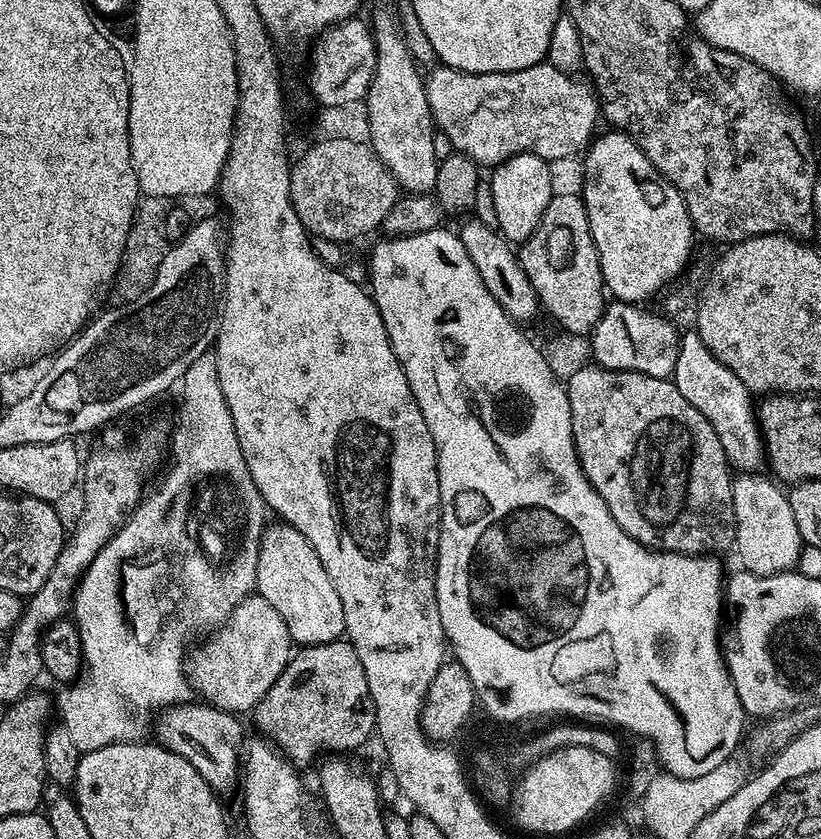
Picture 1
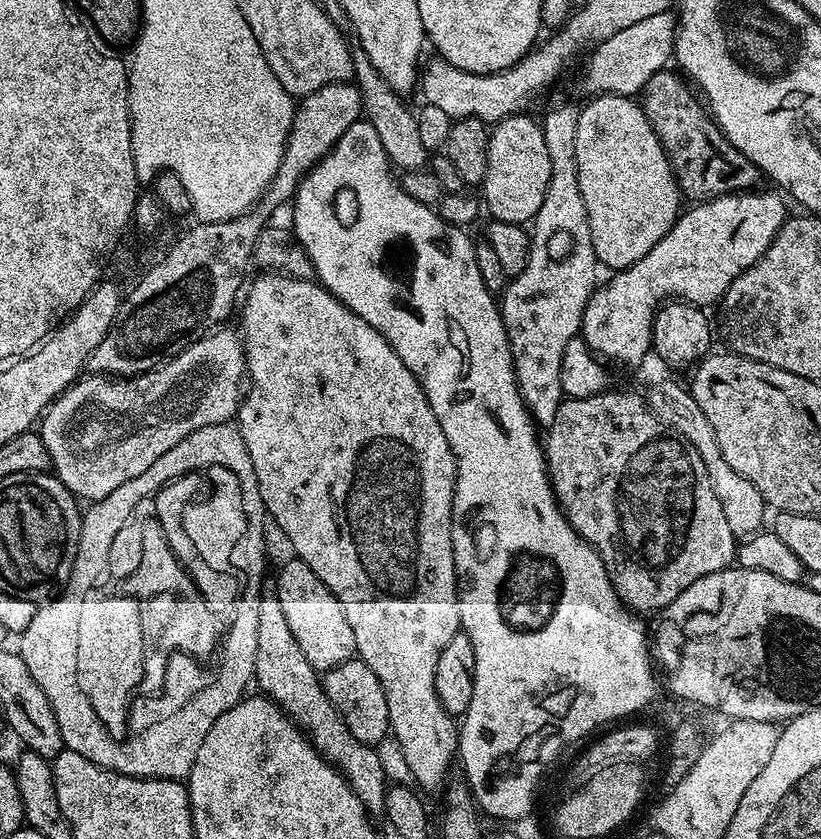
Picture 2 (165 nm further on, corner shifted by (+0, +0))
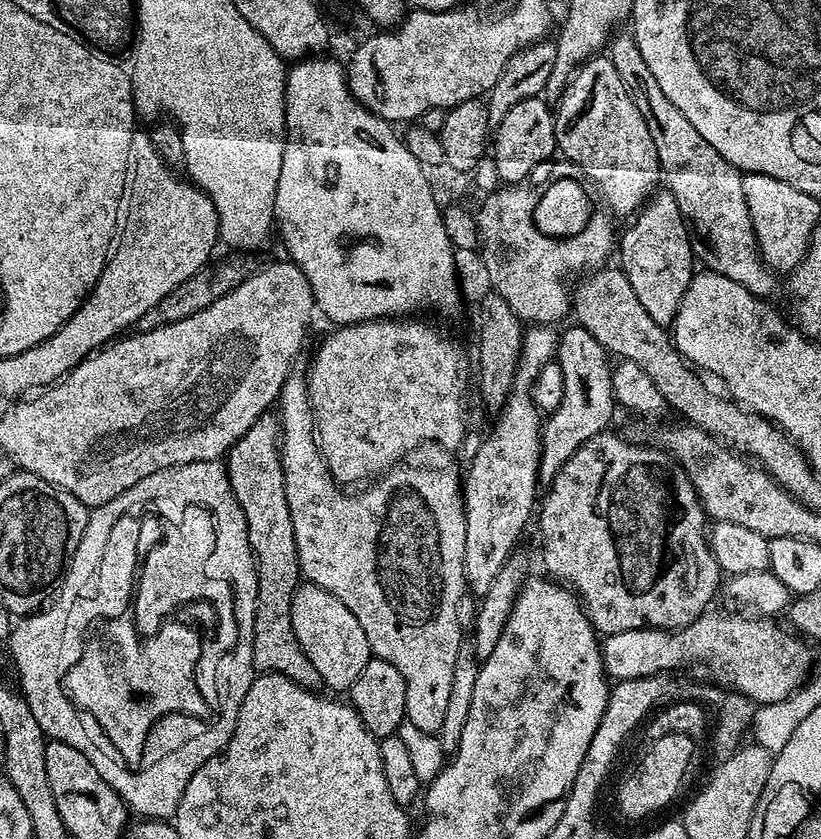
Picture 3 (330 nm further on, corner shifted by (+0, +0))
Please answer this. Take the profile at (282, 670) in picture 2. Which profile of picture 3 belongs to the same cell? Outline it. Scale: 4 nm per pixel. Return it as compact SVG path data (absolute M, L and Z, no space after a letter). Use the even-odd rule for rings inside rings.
M265 414L242 434L242 438L226 453L230 486L242 506L246 518L252 555L256 558L256 613L252 639L252 667L257 673L277 672L303 688L321 687L318 670L298 646L294 622L290 622L292 595L302 583L298 546L294 542L294 522L290 522L290 506L286 502L286 482L280 461L280 426L277 417Z

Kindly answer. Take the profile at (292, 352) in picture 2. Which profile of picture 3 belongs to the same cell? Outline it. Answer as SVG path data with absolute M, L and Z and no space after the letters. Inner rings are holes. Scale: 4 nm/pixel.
M293 374L282 386L278 401L278 423L280 426L280 461L282 474L286 482L286 502L290 506L290 522L294 522L294 542L298 546L298 562L301 577L309 584L317 584L322 590L334 594L354 618L358 618L358 626L366 630L366 642L370 642L373 657L390 662L390 666L398 669L398 674L406 682L407 723L418 726L423 732L439 733L442 718L446 718L446 706L450 699L450 681L454 675L454 658L458 658L462 641L460 641L460 599L466 596L464 582L464 547L466 546L466 518L464 517L464 494L462 480L452 468L404 468L393 466L379 478L373 479L367 486L361 487L357 496L345 490L333 480L326 466L324 456L320 452L316 434L316 421L312 418L312 403L308 400L308 382L303 375Z

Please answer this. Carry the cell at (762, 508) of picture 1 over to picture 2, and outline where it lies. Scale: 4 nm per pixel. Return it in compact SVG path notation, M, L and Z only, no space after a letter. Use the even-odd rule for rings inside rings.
M664 380L661 384L652 384L646 391L648 407L675 435L685 439L706 462L706 470L710 474L710 486L714 486L714 494L718 494L718 502L722 502L722 514L726 514L726 522L730 522L730 530L738 538L753 536L755 532L765 527L764 511L766 505L758 486L754 482L746 482L738 470L730 468L730 462L722 458L722 450L718 450L718 442L714 438L714 429L710 426L710 418L702 414L698 402L694 402L691 391L672 380ZM669 424L669 425L668 425Z

